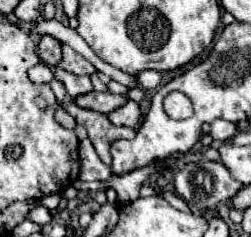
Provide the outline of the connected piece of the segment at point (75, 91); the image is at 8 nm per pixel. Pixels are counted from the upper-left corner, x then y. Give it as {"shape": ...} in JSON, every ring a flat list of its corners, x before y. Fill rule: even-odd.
{"shape":[[57,68,57,70,55,70,55,78,57,78,59,82,63,82,67,94,69,94,71,98,77,98,79,94,87,94,87,92,93,90,93,84,91,84,91,78,89,78,89,76,75,76,75,74,71,74,71,72,65,72,65,70]]}

